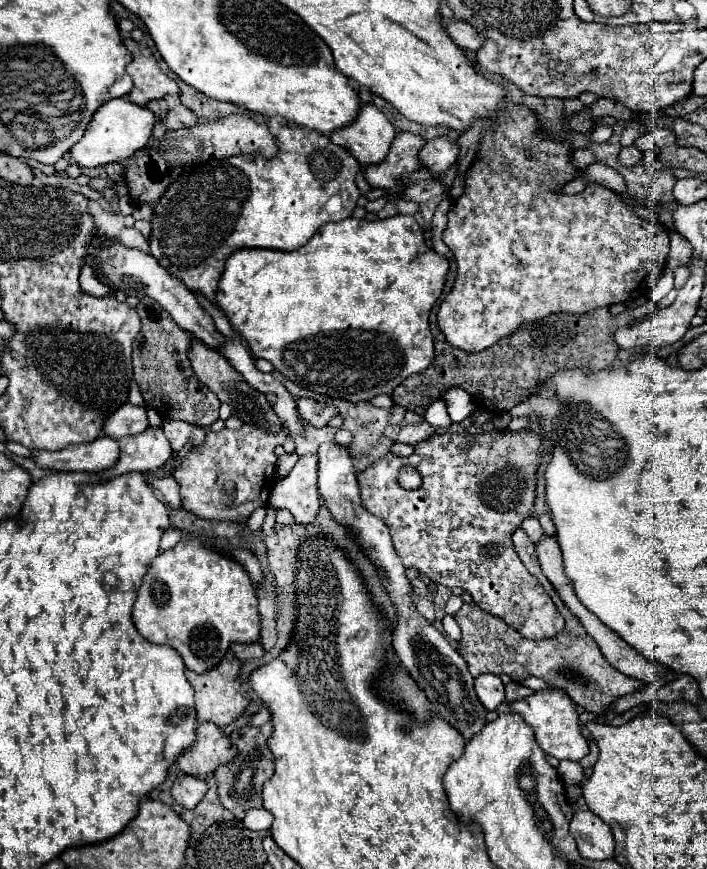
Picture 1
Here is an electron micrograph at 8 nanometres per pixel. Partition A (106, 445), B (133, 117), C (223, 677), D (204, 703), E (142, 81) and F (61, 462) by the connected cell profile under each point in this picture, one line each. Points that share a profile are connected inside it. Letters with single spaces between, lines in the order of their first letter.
A F
B
C D
E

